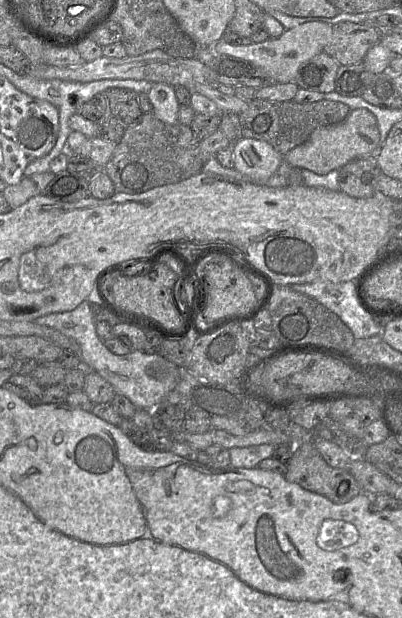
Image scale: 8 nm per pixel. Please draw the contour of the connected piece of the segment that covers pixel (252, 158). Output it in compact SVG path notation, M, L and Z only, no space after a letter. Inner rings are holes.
M242 137L232 142L234 168L255 181L267 181L283 157L267 142Z

